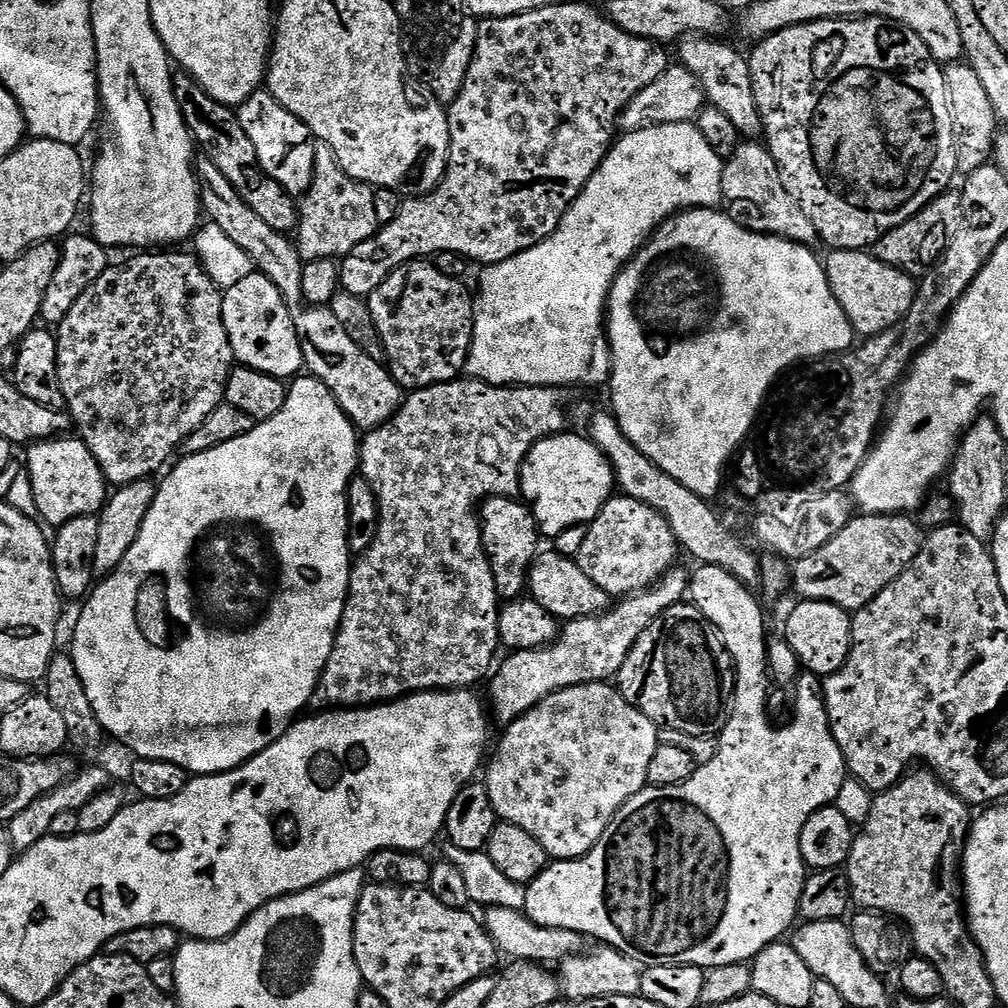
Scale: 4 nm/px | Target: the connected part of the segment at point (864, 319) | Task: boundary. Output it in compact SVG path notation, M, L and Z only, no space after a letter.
M837 248L827 253L823 261L824 273L828 275L830 290L838 298L838 306L852 323L853 333L867 338L893 328L910 310L916 297L917 281L907 272L898 270L882 262L871 251L855 248L846 250Z

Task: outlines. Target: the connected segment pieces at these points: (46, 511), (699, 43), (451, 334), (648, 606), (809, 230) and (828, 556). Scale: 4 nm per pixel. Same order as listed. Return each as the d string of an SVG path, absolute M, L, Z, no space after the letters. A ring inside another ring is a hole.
M79 438L41 440L27 449L26 469L33 482L34 500L45 525L59 526L74 518L101 513L110 497L100 463ZM48 523L48 524L47 524Z
M710 36L683 37L678 44L680 47L679 63L683 64L686 70L690 70L694 78L698 78L698 82L704 87L705 101L711 107L722 110L722 114L726 114L726 118L734 122L741 137L759 137L762 125L752 85L752 65L745 53L743 56L738 49L731 48L730 45L723 44L724 42L723 39Z
M421 258L395 268L366 298L382 338L386 367L401 389L445 384L467 369L476 313L473 297L464 286L461 281L446 278L435 263Z
M674 566L651 588L623 597L598 616L567 621L559 629L556 639L545 648L509 651L508 657L499 661L498 667L487 681L486 700L495 723L497 720L500 726L511 724L522 714L538 706L538 702L563 688L579 684L599 684L615 678L622 670L622 662L626 662L634 642L638 642L646 626L650 626L650 622L670 610L670 606L685 599L690 574L680 567Z
M760 142L740 143L735 154L724 165L722 194L728 215L752 232L760 232L764 236L781 236L783 240L793 240L796 244L815 245L818 237L814 222L806 218L802 206L798 206L798 202L790 198L786 186L782 186L780 171L772 153L763 143L756 143Z
M904 514L885 516L882 522L876 523L880 524L873 526L872 536L867 536L864 532L845 530L838 533L836 539L829 542L825 548L819 548L816 552L806 554L803 560L795 561L791 565L790 576L794 581L794 592L796 588L797 597L800 600L821 600L837 604L848 613L855 614L859 608L865 608L886 585L896 580L898 574L902 574L902 570L906 570L909 562L920 552L922 531L920 532L919 526L912 518Z

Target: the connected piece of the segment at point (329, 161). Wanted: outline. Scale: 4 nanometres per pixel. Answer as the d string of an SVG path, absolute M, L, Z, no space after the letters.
M321 143L316 145L316 173L312 185L310 190L304 193L298 207L300 223L294 232L294 243L303 261L314 258L336 260L346 257L350 250L354 250L354 246L366 242L382 227L374 210L372 185L350 178L350 174L346 174L346 170L338 166L334 150Z

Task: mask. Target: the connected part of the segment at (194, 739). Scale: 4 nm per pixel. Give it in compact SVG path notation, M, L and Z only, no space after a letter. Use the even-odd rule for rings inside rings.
M303 375L290 384L288 401L278 414L274 414L274 418L259 421L250 434L242 434L242 438L234 438L234 442L214 446L214 450L206 450L202 454L184 456L171 465L172 473L164 481L159 481L156 497L134 546L126 552L121 564L103 577L83 601L84 609L76 620L76 633L72 636L72 661L74 666L78 666L78 678L82 678L86 686L86 698L90 698L90 706L94 706L94 714L98 714L98 722L102 722L105 733L111 739L113 736L121 740L130 751L136 752L132 754L137 757L173 760L189 774L196 776L233 772L266 750L266 746L282 738L284 731L291 728L297 717L305 711L303 708L309 707L316 683L324 673L336 641L336 632L340 628L352 577L354 557L348 549L346 498L352 477L358 472L360 446L358 429L344 412L338 411L334 394L330 394L328 387L315 376ZM334 414L336 421L320 420L313 428L308 428L308 416ZM236 604L268 605L253 624L236 632Z

